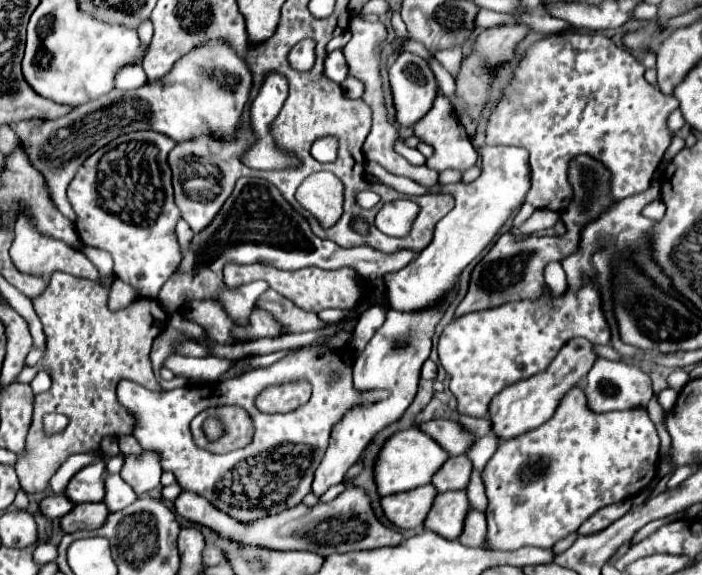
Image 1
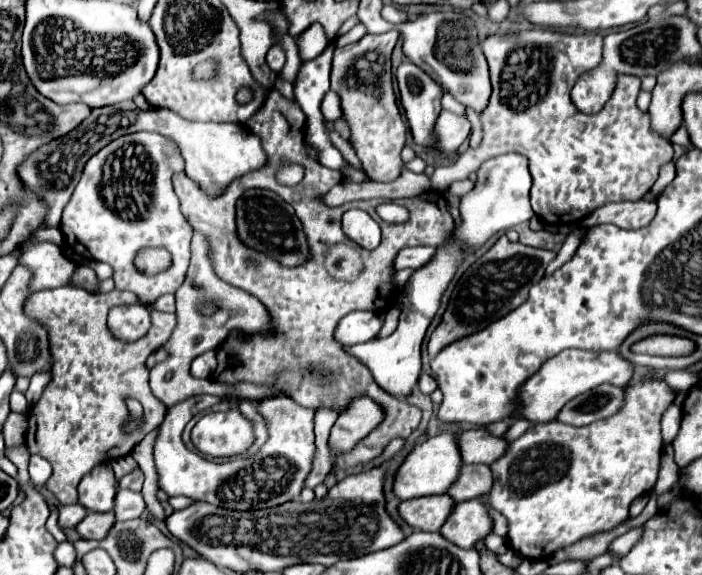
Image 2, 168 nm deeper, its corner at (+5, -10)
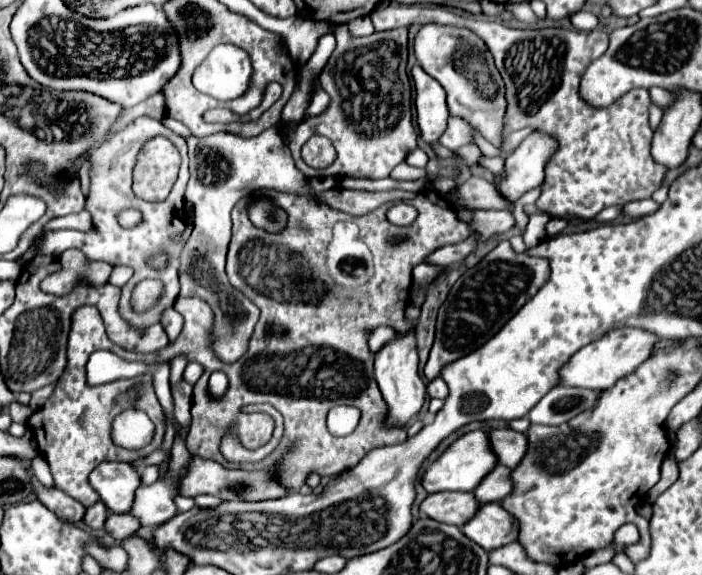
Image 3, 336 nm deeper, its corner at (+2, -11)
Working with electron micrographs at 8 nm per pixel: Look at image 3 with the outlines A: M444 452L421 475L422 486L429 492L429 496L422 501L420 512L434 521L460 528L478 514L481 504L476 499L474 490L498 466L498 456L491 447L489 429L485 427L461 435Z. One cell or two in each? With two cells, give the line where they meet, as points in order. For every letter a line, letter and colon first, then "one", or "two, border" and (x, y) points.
A: two, border (473, 492), (442, 490), (429, 494)

